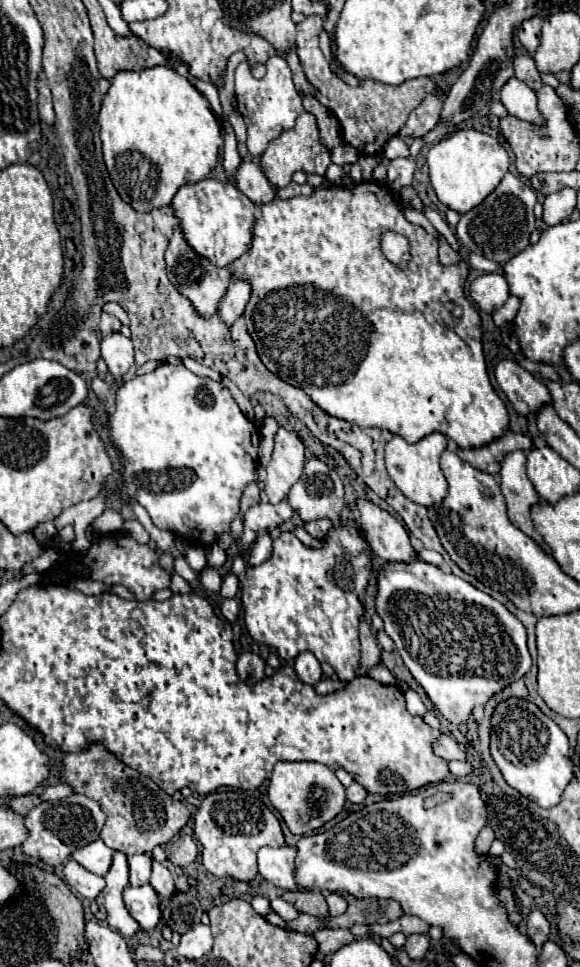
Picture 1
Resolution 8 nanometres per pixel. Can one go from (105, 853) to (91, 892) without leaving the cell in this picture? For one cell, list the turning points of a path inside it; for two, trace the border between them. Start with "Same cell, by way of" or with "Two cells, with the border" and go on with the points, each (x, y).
Two cells, with the border (70, 858), (74, 859), (76, 863), (82, 865), (84, 869), (87, 869), (88, 871), (95, 873), (96, 875), (104, 876)

